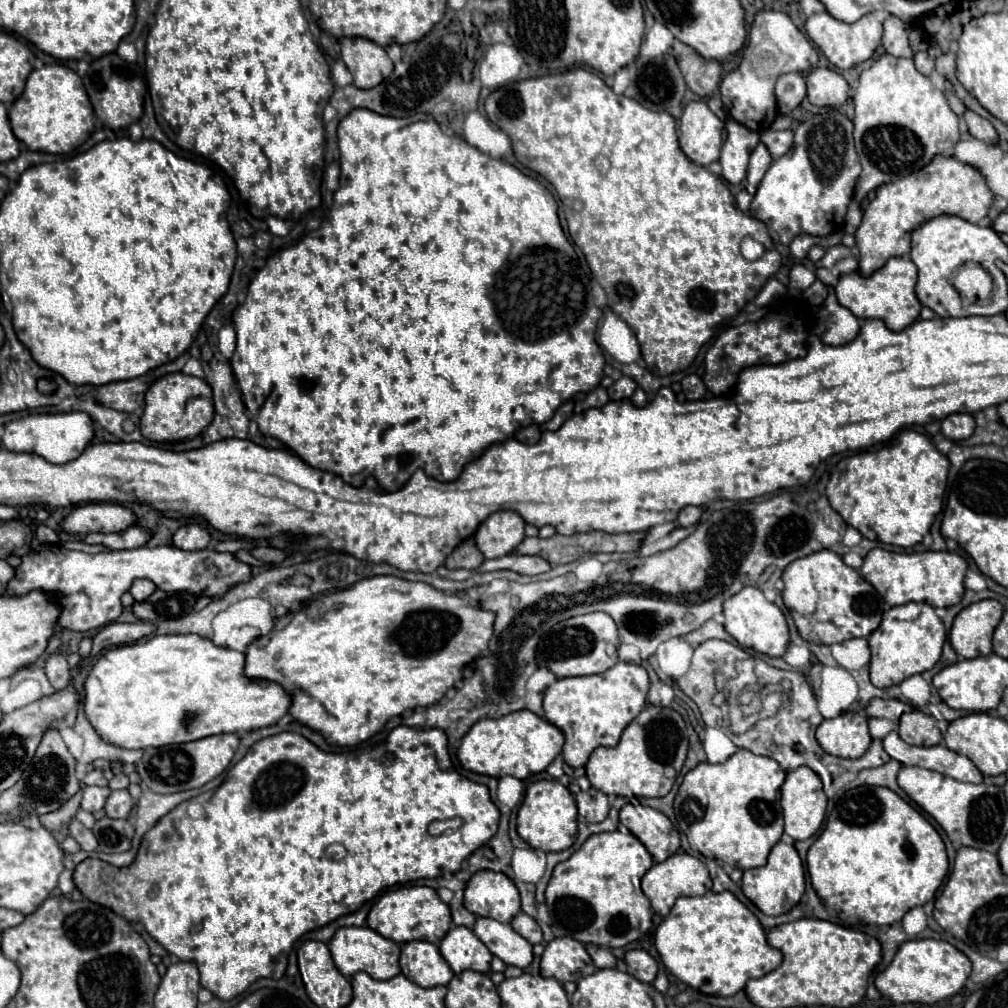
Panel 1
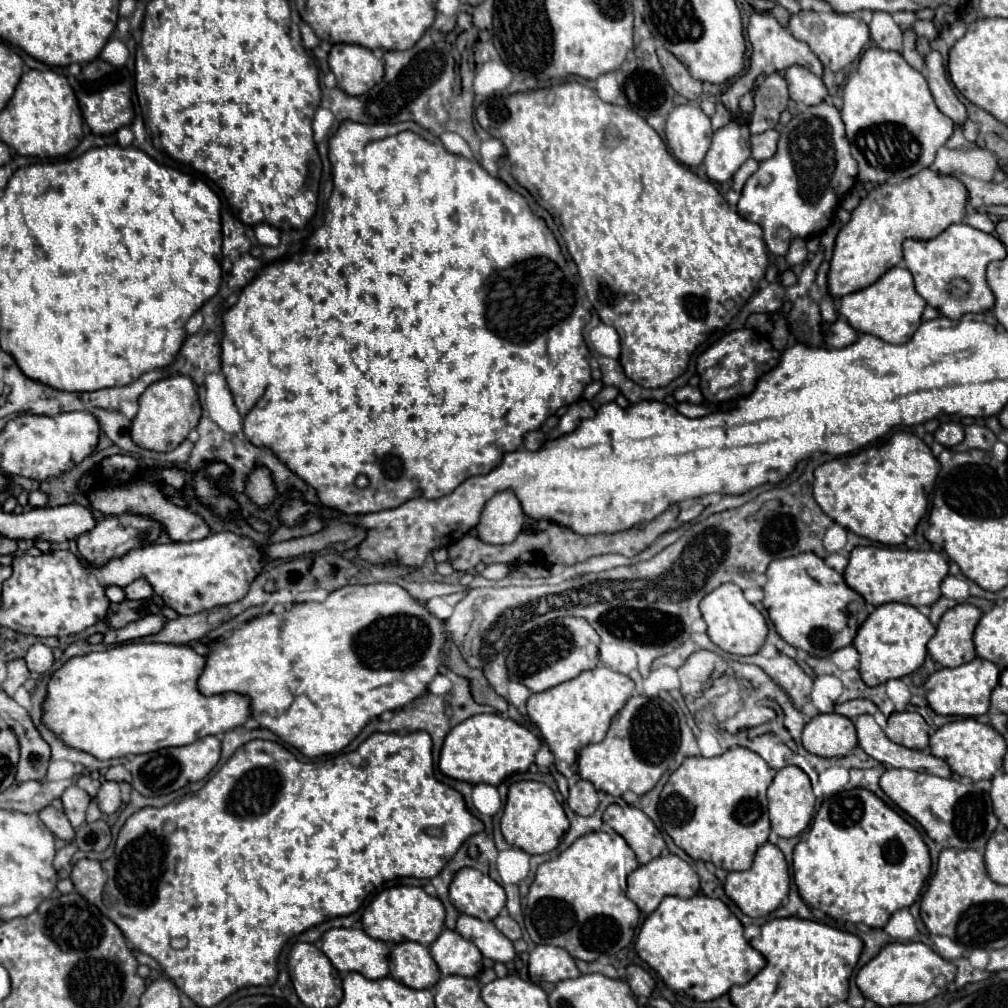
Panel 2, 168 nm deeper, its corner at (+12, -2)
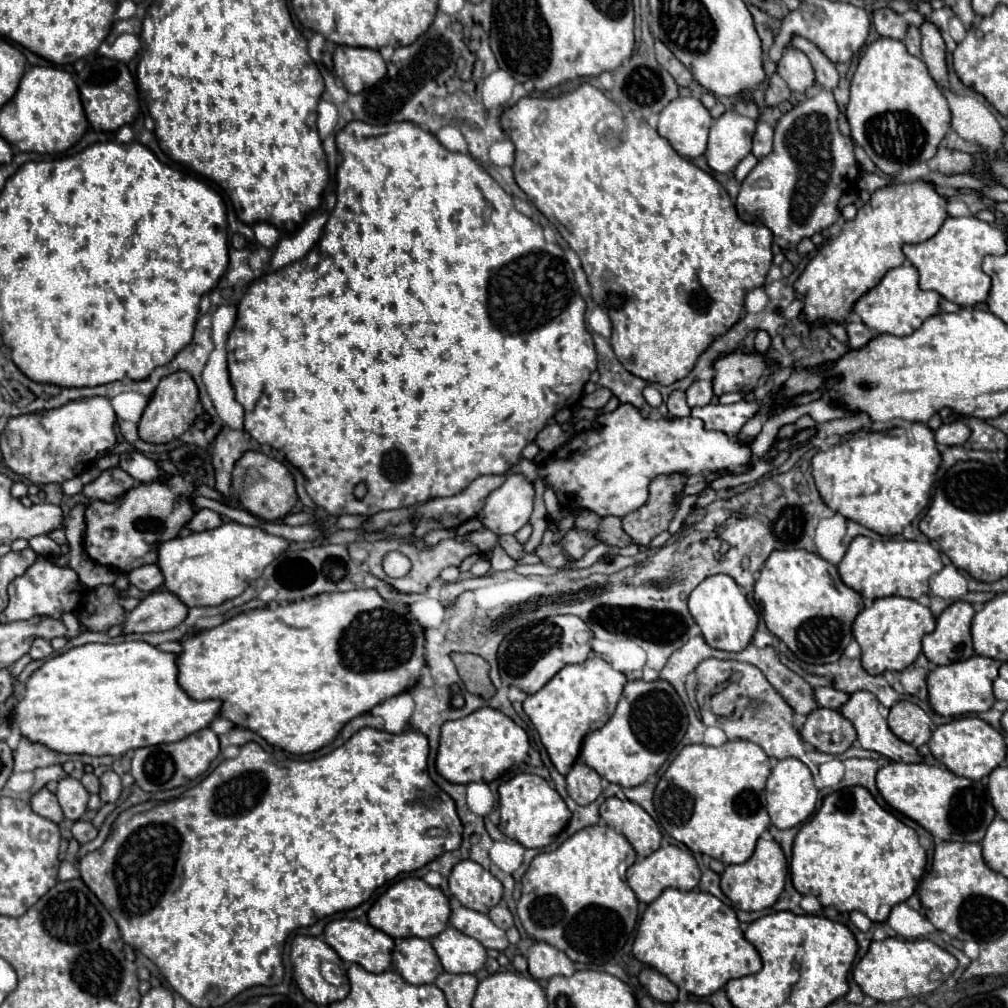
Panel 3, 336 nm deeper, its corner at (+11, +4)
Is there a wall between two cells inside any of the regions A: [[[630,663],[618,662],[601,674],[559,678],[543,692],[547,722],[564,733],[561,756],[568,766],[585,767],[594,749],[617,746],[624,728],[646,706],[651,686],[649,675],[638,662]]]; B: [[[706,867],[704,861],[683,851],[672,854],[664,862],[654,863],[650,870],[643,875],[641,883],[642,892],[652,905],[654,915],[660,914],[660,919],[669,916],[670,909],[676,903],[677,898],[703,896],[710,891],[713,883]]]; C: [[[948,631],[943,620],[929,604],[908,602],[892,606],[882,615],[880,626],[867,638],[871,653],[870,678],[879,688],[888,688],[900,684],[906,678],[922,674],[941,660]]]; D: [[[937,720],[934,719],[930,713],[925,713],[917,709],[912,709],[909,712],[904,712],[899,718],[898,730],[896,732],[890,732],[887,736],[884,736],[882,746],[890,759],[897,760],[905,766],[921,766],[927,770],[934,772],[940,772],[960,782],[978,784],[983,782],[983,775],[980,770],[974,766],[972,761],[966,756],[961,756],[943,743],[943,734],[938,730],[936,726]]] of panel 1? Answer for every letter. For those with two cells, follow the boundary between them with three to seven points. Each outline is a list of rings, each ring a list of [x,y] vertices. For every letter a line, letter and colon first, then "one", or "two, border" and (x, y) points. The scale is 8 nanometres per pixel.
A: one
B: one
C: one
D: two, border (897, 730), (897, 733), (905, 741), (913, 745), (929, 746), (942, 742)

